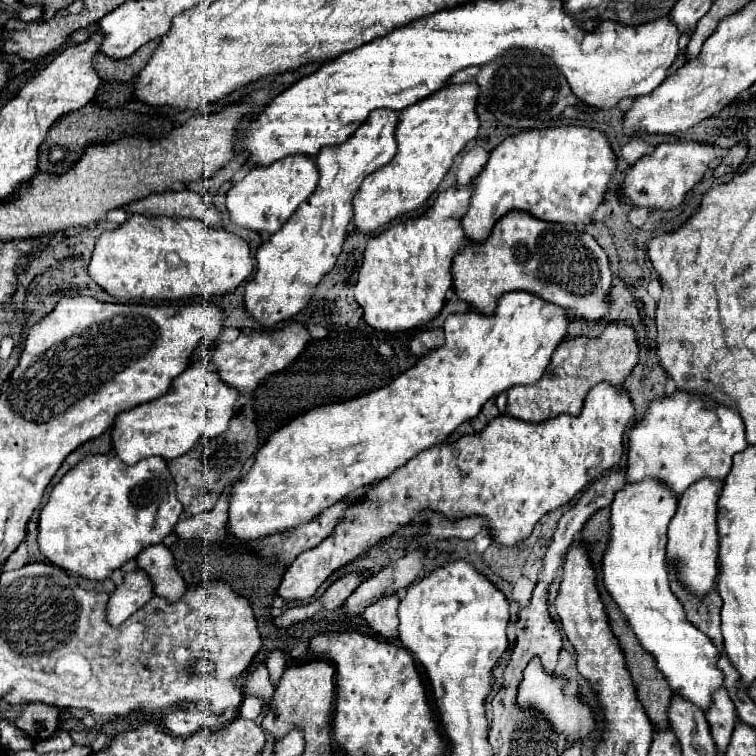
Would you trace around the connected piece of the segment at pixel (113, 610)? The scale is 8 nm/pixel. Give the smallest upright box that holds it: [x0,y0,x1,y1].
[106,569,152,627]

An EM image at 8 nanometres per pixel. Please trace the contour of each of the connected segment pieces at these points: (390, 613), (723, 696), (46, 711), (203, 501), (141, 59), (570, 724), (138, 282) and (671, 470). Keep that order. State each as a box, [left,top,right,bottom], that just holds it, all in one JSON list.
[[364,595,398,639],[706,687,738,751],[15,703,60,741],[168,395,258,515],[92,41,160,83],[518,659,594,739],[88,215,252,301],[628,391,748,495]]

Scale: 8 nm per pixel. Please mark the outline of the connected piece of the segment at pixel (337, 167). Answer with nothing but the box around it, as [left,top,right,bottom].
[244,109,398,329]

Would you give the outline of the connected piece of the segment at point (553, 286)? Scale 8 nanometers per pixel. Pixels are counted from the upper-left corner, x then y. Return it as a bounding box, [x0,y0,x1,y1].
[452,211,612,325]

